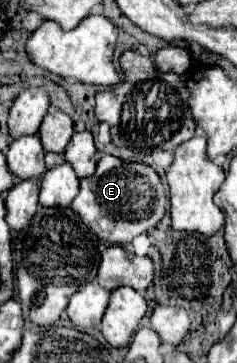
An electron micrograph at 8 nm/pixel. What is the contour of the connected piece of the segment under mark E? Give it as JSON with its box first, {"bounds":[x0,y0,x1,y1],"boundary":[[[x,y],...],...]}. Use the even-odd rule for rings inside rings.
{"bounds":[72,156,166,246],"boundary":[[[102,156],[92,176],[80,180],[80,194],[72,202],[72,210],[80,214],[82,222],[100,238],[112,244],[126,246],[138,234],[148,232],[150,220],[162,220],[166,212],[166,190],[154,168],[138,162],[124,162],[116,156]],[[142,216],[150,216],[142,218]]]}

